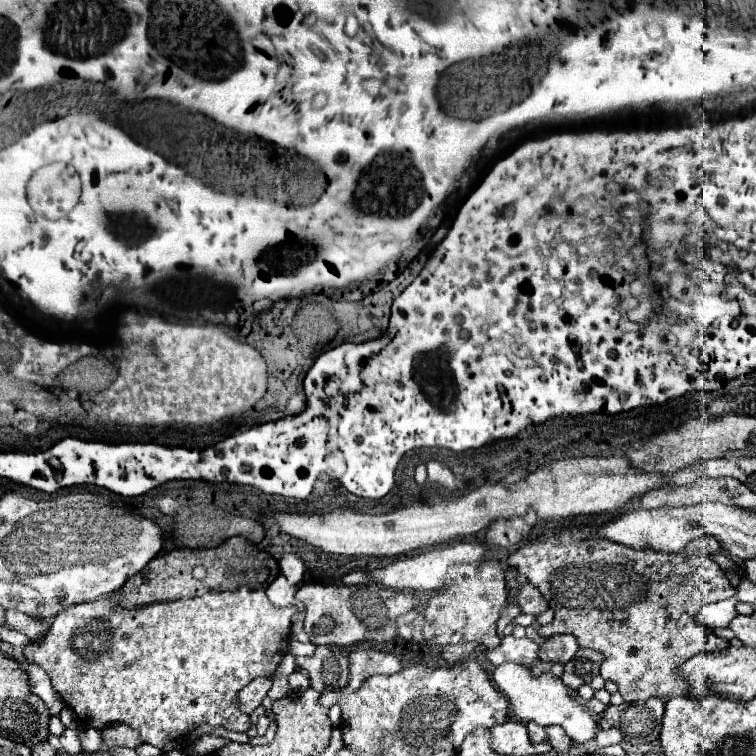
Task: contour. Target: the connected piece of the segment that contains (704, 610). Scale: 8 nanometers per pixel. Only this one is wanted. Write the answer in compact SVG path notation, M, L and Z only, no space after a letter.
M738 597L718 601L718 603L706 603L704 607L701 607L700 613L696 615L696 623L704 625L706 629L728 627L730 621L736 617L736 609L734 609L736 603L738 603Z

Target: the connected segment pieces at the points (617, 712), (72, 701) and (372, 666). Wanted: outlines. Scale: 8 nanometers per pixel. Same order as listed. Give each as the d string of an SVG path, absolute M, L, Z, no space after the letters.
M650 697L646 701L622 703L620 707L608 705L602 713L600 727L610 729L616 727L622 731L624 741L632 745L652 743L660 737L660 725L664 715L664 701L658 697Z
M242 587L242 589L232 591L232 593L230 591L208 591L208 593L196 595L196 597L182 597L182 599L174 599L174 601L156 601L156 603L148 603L148 605L132 607L132 609L124 609L120 603L114 603L112 599L102 599L102 601L66 607L62 613L56 615L56 619L54 619L52 627L48 629L48 633L44 635L44 639L40 639L38 643L30 643L24 649L24 655L26 655L28 663L38 665L48 673L52 687L60 693L66 707L70 707L76 713L80 727L92 727L92 729L100 731L110 723L128 723L128 725L132 725L134 729L140 731L144 743L150 743L150 745L162 749L164 753L172 751L172 749L184 751L196 739L200 739L202 735L210 733L216 727L226 727L226 729L232 729L232 731L248 731L250 717L242 715L242 711L238 709L236 693L256 677L272 677L274 675L282 657L288 653L292 615L296 611L298 609L294 605L274 607L268 601L264 589L248 589L248 587Z
M352 651L350 653L350 681L344 687L344 691L356 691L360 685L374 675L394 675L402 669L402 663L396 655L392 653L382 653L382 651Z

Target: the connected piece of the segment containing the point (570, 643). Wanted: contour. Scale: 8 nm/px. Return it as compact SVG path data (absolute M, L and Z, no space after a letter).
M552 635L540 641L540 661L566 665L578 651L578 643L572 635Z

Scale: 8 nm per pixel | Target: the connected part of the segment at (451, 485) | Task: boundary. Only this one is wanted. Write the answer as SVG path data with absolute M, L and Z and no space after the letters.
M428 461L426 467L428 467L428 481L430 483L434 483L434 485L446 489L446 491L456 491L458 489L456 479L454 479L454 475L448 467L444 467L438 461Z

